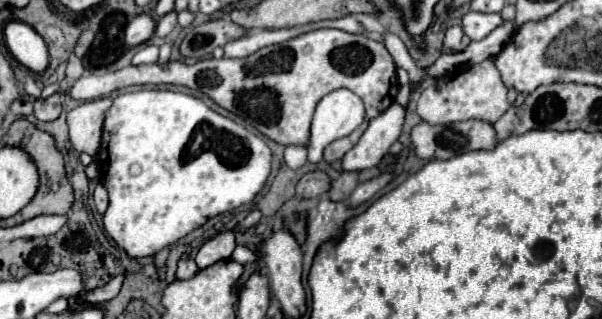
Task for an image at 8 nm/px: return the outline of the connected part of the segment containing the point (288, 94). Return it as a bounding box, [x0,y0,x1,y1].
[70,28,398,146]

